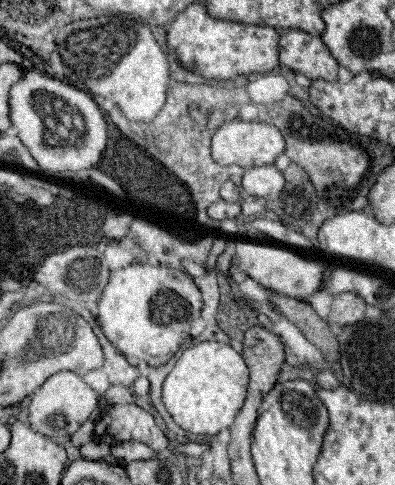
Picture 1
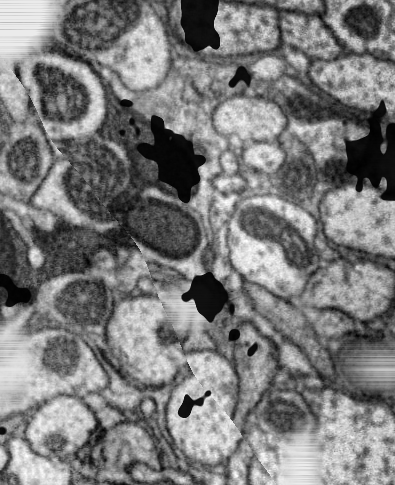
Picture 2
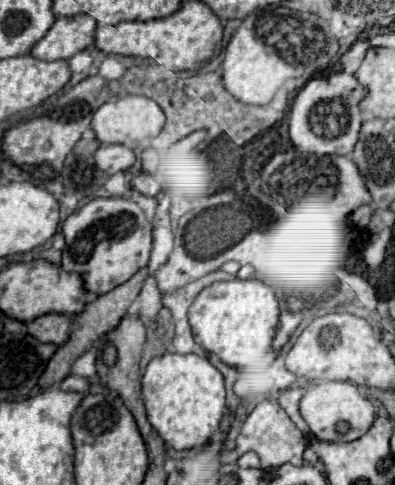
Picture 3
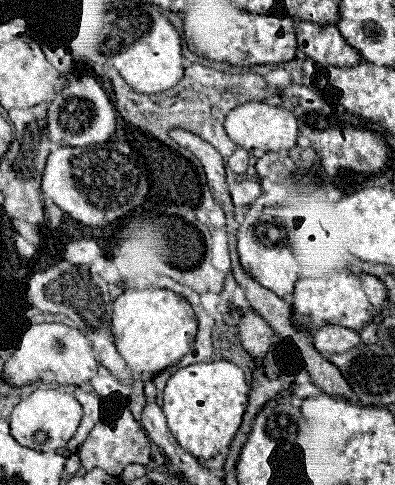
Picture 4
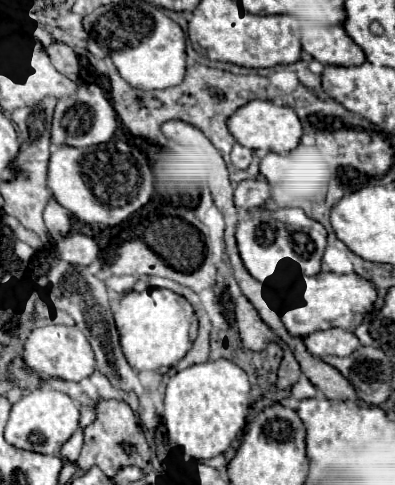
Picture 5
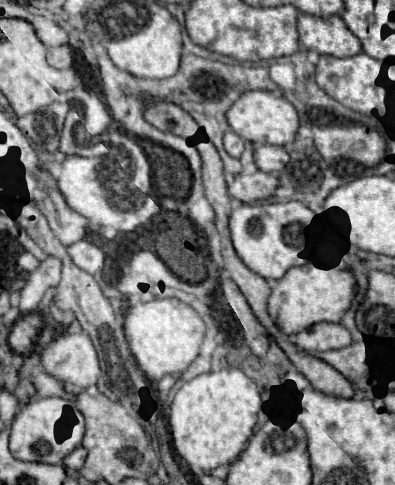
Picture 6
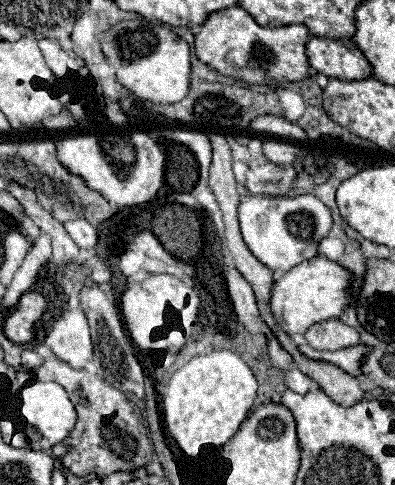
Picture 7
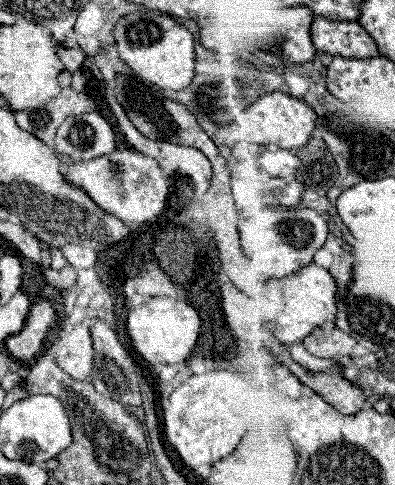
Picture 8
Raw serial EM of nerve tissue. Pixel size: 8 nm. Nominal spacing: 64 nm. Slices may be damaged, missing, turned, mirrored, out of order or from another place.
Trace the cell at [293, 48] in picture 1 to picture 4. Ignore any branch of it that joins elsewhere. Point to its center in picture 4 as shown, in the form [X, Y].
[322, 43]

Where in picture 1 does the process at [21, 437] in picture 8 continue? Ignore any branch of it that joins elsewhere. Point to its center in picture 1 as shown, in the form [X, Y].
[62, 404]

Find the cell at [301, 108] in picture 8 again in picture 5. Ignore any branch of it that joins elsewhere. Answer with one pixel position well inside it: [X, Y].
[260, 125]

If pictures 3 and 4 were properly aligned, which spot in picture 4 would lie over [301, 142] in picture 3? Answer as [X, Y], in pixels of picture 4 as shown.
[101, 134]

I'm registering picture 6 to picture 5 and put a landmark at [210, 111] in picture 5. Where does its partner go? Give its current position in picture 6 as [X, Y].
[203, 102]

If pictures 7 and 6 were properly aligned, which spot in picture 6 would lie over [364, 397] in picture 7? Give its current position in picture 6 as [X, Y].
[356, 398]

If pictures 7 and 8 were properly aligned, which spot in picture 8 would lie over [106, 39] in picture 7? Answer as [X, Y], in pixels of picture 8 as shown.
[107, 27]

